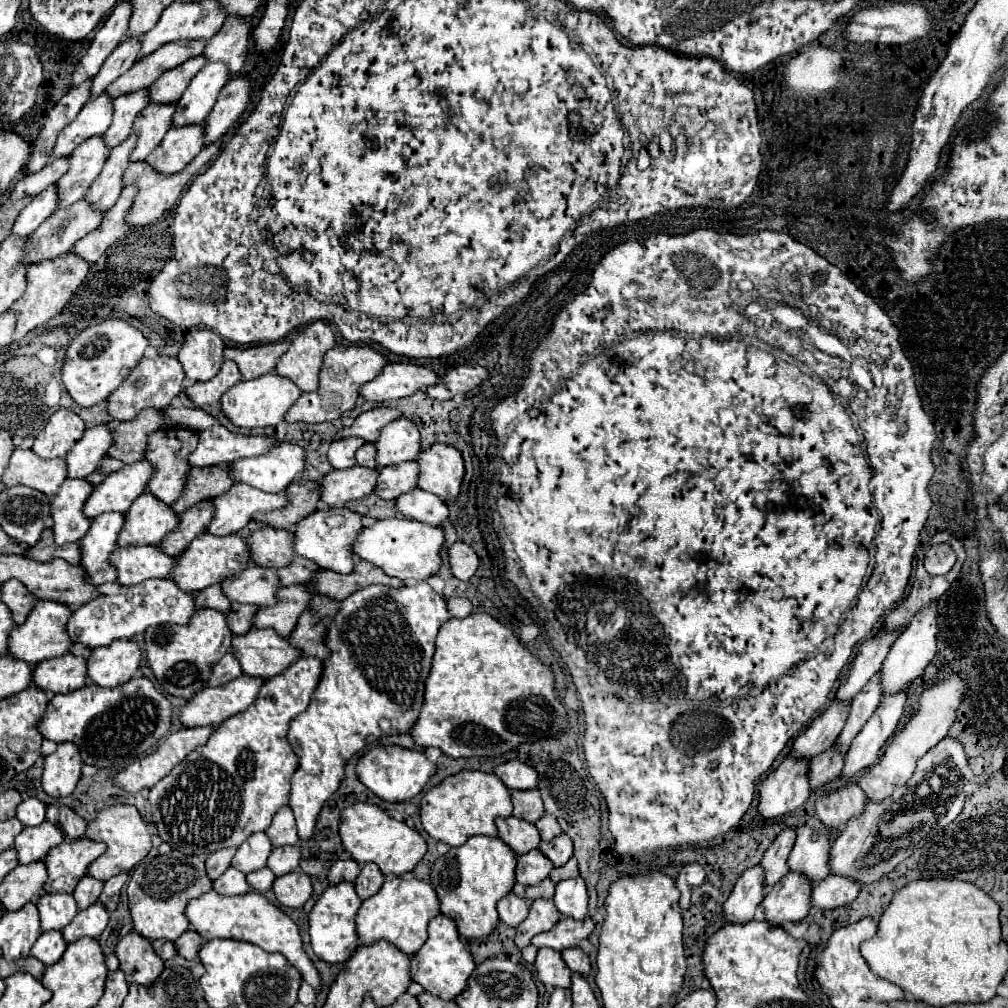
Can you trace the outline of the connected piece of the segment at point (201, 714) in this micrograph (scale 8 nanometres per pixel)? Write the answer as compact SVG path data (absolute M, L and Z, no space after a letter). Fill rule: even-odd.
M236 677L220 687L206 687L198 691L178 713L182 727L220 725L224 719L248 709L260 691L264 679Z

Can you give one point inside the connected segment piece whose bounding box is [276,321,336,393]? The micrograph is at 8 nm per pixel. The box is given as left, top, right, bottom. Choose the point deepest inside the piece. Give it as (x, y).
(301, 364)

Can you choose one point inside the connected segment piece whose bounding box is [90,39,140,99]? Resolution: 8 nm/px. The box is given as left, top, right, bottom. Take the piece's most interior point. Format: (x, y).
(123, 58)

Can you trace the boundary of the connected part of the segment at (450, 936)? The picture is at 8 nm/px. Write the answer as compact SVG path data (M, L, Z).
M438 915L428 923L428 939L422 949L410 959L410 975L414 981L420 983L430 995L436 995L440 999L454 999L460 995L466 989L474 967L474 959L458 935L456 923L444 915Z

